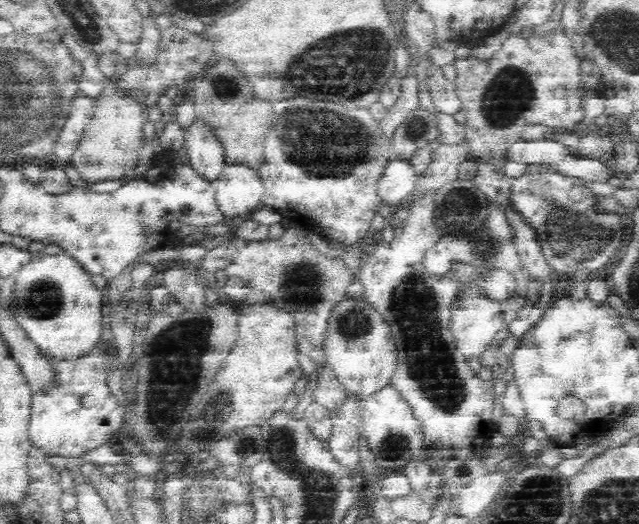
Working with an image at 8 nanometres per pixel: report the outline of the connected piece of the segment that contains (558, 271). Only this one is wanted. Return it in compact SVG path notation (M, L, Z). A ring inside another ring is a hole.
M528 165L525 174L512 179L510 186L510 206L522 220L534 229L536 240L550 269L557 279L567 281L567 276L577 270L586 270L586 274L594 274L609 264L622 242L622 217L618 210L598 210L598 194L590 190L578 178L566 177L550 170L546 165Z

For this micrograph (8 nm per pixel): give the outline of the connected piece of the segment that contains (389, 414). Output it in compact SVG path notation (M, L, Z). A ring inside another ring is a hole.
M388 385L372 397L361 399L362 418L361 432L370 445L371 451L375 454L376 466L380 466L384 474L403 472L406 464L417 458L424 450L425 438L422 425L414 418L414 414L407 402Z

